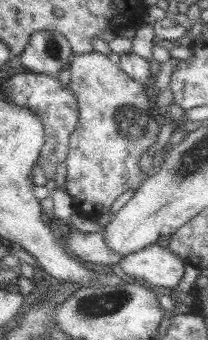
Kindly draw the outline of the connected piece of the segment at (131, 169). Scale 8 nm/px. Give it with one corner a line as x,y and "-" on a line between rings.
97,51
73,55
69,70
69,90
75,97
77,107
77,125
69,135
69,150
65,157
65,189
71,198
75,213
81,217
96,220
106,214
113,201
128,190
135,191
142,184
145,176
139,170
141,156
156,141
160,119
153,106
153,97
139,82
129,78
125,72
108,58

